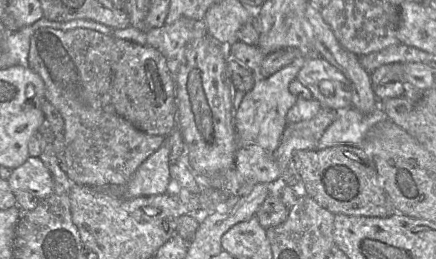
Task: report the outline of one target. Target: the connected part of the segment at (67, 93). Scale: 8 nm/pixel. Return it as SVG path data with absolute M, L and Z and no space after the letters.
M43 27L36 30L31 37L28 67L41 77L46 99L60 112L64 120L66 174L73 184L124 186L138 167L155 153L167 138L147 134L116 113L110 96L114 44L115 38L112 35L86 28L64 31Z

